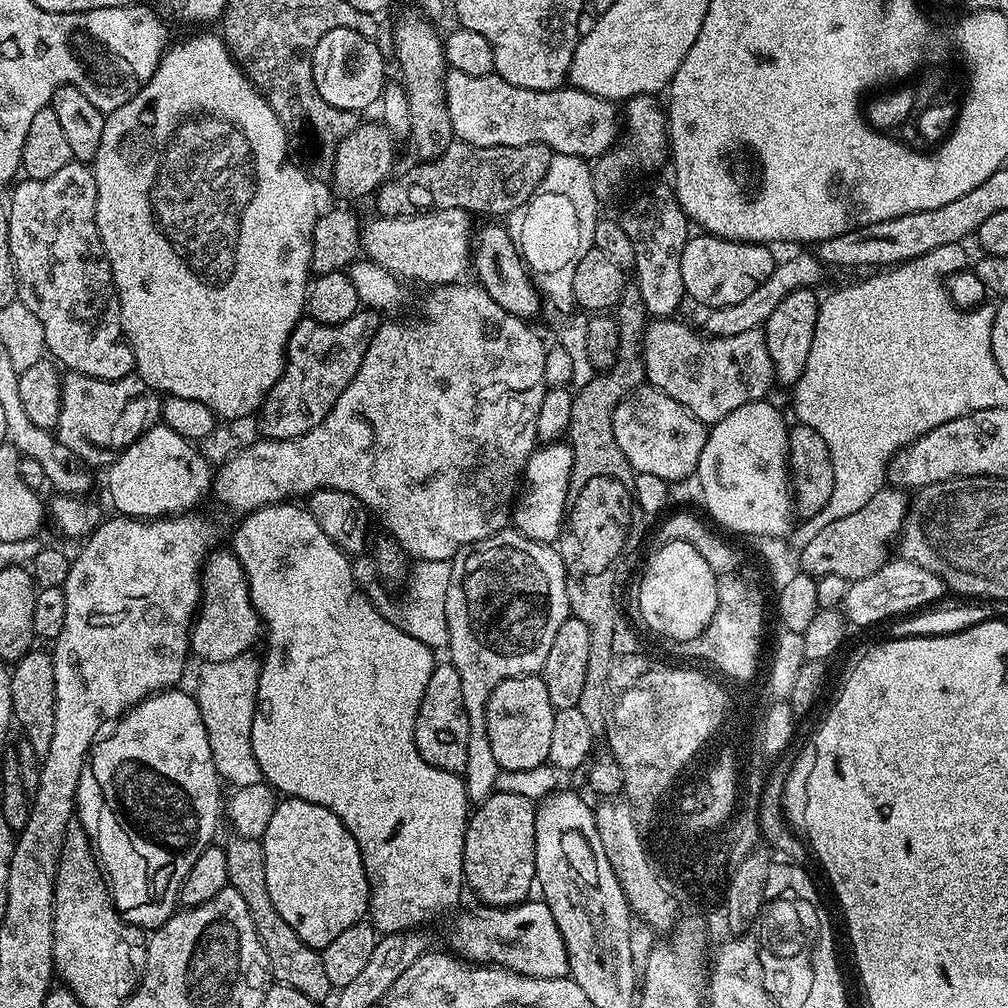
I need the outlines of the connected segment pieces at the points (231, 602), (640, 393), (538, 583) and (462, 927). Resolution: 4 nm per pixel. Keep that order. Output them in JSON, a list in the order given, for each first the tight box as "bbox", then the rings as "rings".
[{"bbox":[190,550,262,662],"rings":[[[213,550],[208,553],[200,573],[200,606],[196,613],[195,620],[192,621],[192,639],[190,648],[193,653],[200,655],[201,661],[223,662],[229,661],[255,649],[256,639],[262,636],[262,621],[255,608],[252,606],[250,590],[248,589],[248,576],[244,572],[242,562],[231,550]]]},{"bbox":[614,386,708,482],"rings":[[[641,386],[614,410],[614,438],[636,472],[675,482],[695,473],[702,446],[708,441],[708,428],[659,388]]]},{"bbox":[446,530,570,806],"rings":[[[515,530],[496,532],[490,538],[479,540],[459,558],[453,559],[451,565],[452,577],[446,590],[446,626],[450,630],[446,652],[452,655],[449,656],[450,663],[462,678],[462,704],[466,706],[470,726],[462,779],[469,801],[477,806],[496,791],[496,779],[502,771],[498,762],[494,762],[494,749],[490,747],[486,702],[498,682],[515,676],[530,676],[543,669],[546,654],[550,654],[550,646],[554,643],[554,634],[558,634],[558,626],[562,626],[570,615],[568,591],[559,551],[552,544],[540,544]]]},{"bbox":[451,898,569,978],"rings":[[[529,898],[514,910],[480,906],[473,916],[464,916],[452,932],[451,947],[473,964],[495,964],[518,974],[562,978],[569,975],[566,942],[550,914],[550,906],[540,898]]]}]

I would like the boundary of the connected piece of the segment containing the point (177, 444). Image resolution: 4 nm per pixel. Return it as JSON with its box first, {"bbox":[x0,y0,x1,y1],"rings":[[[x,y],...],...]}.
{"bbox":[107,422,198,518],"rings":[[[163,422],[153,424],[129,448],[119,453],[107,469],[108,496],[116,507],[113,509],[119,515],[137,518],[164,518],[187,513],[192,504],[192,475],[196,472],[196,462],[198,448],[193,441],[182,438],[182,434],[170,430]]]}

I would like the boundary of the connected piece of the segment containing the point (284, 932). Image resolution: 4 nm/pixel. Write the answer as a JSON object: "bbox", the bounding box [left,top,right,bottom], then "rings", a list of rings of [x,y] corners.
{"bbox":[223,835,334,1001],"rings":[[[233,835],[231,839],[229,844],[223,845],[228,882],[230,887],[238,890],[238,894],[242,894],[242,902],[246,902],[246,910],[250,910],[254,930],[258,930],[258,938],[268,955],[269,973],[277,984],[302,990],[302,994],[306,994],[306,998],[311,1000],[327,1001],[333,995],[334,989],[330,978],[326,978],[326,969],[322,966],[320,952],[302,942],[302,938],[298,938],[298,934],[290,930],[282,914],[274,910],[274,902],[270,902],[270,890],[266,890],[266,854],[263,843],[238,835]]]}

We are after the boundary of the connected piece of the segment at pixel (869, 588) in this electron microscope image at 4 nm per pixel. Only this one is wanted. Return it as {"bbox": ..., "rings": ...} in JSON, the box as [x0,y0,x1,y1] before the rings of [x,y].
{"bbox":[842,558,946,628],"rings":[[[903,558],[889,559],[877,572],[861,580],[853,580],[848,585],[848,593],[842,605],[842,611],[849,623],[860,628],[871,624],[887,622],[903,617],[913,610],[923,609],[937,603],[940,595],[946,592],[944,581],[938,579],[930,570],[918,566],[913,560]]]}

